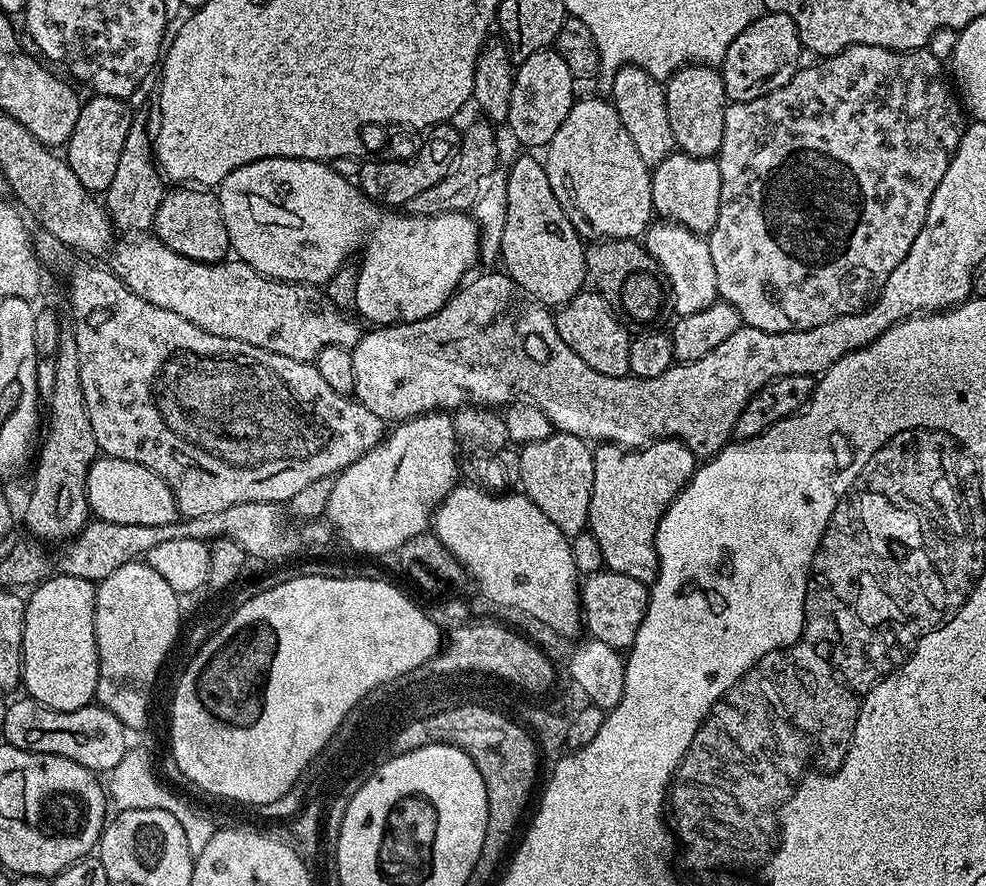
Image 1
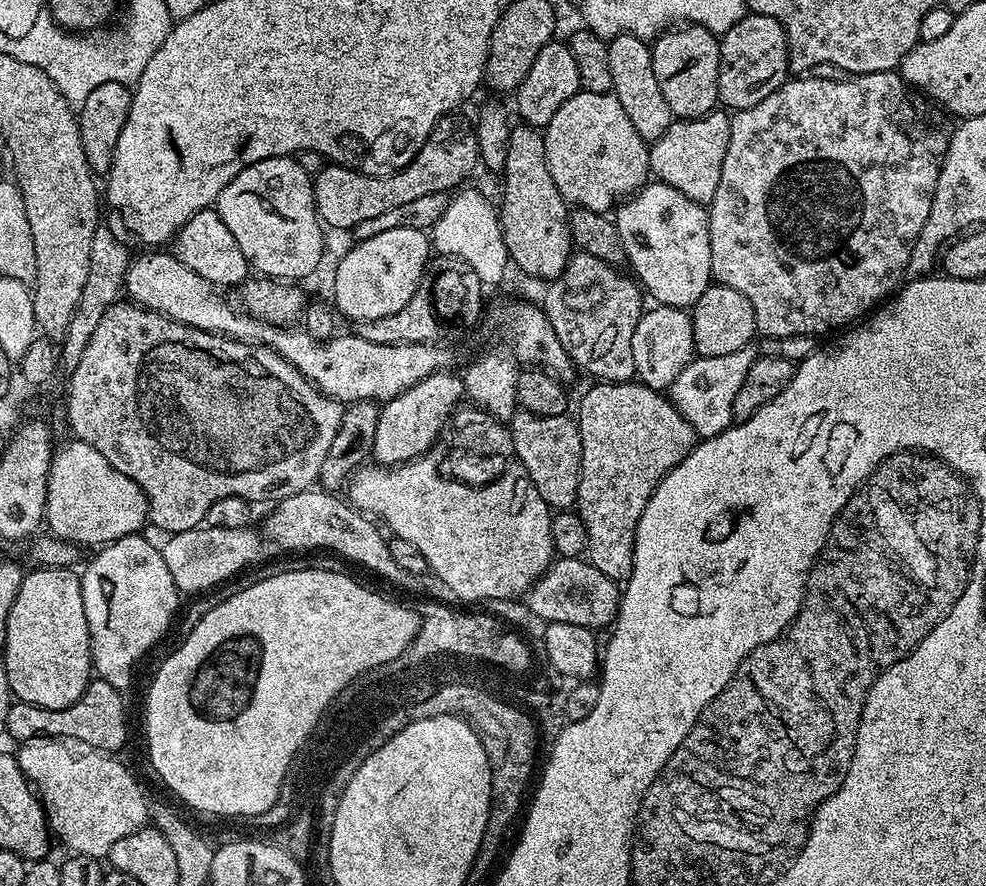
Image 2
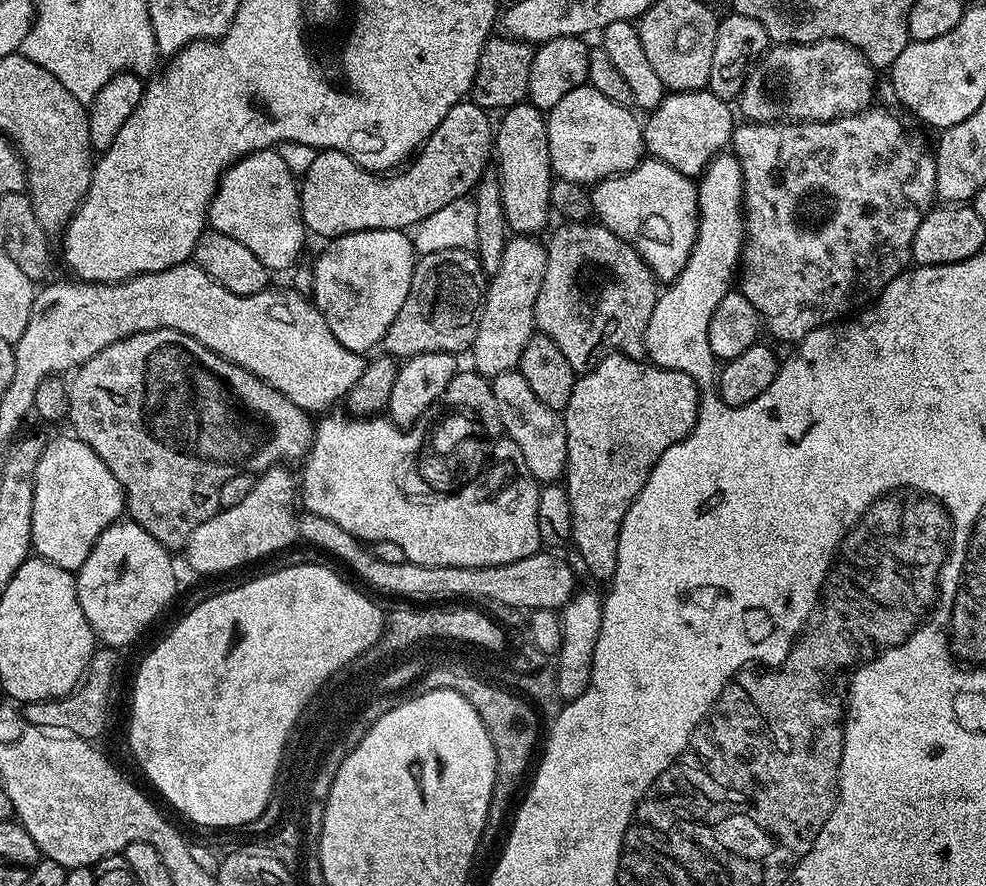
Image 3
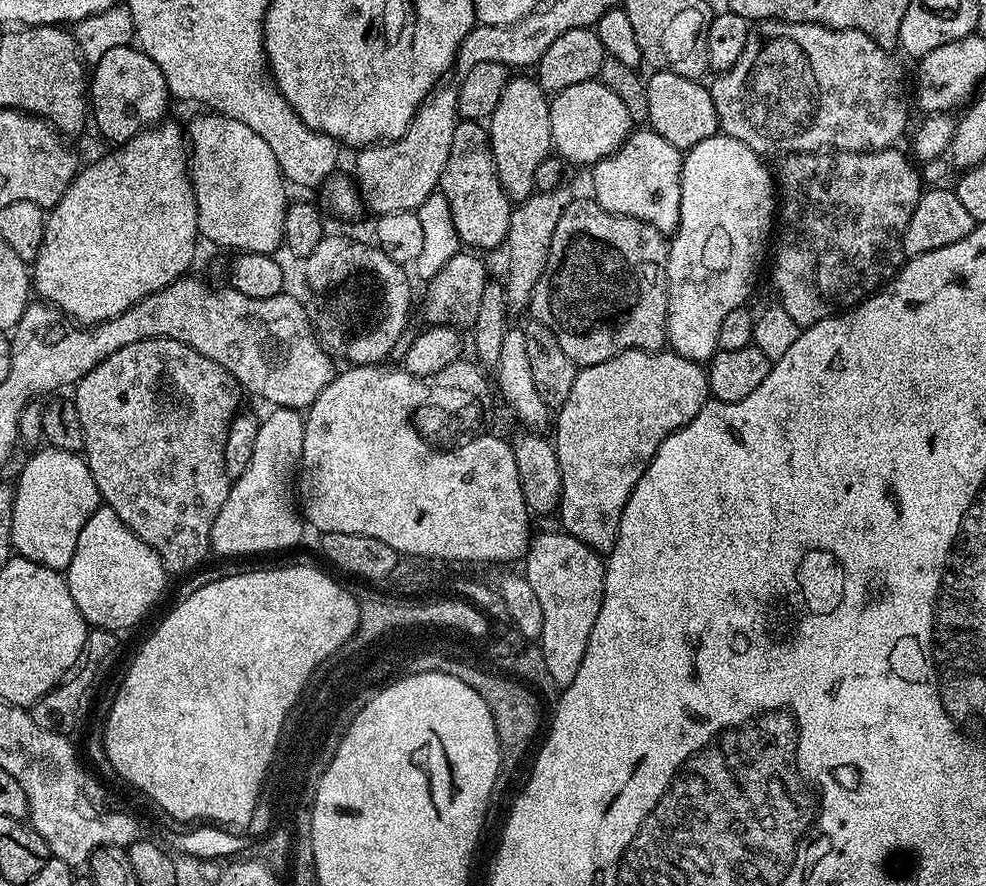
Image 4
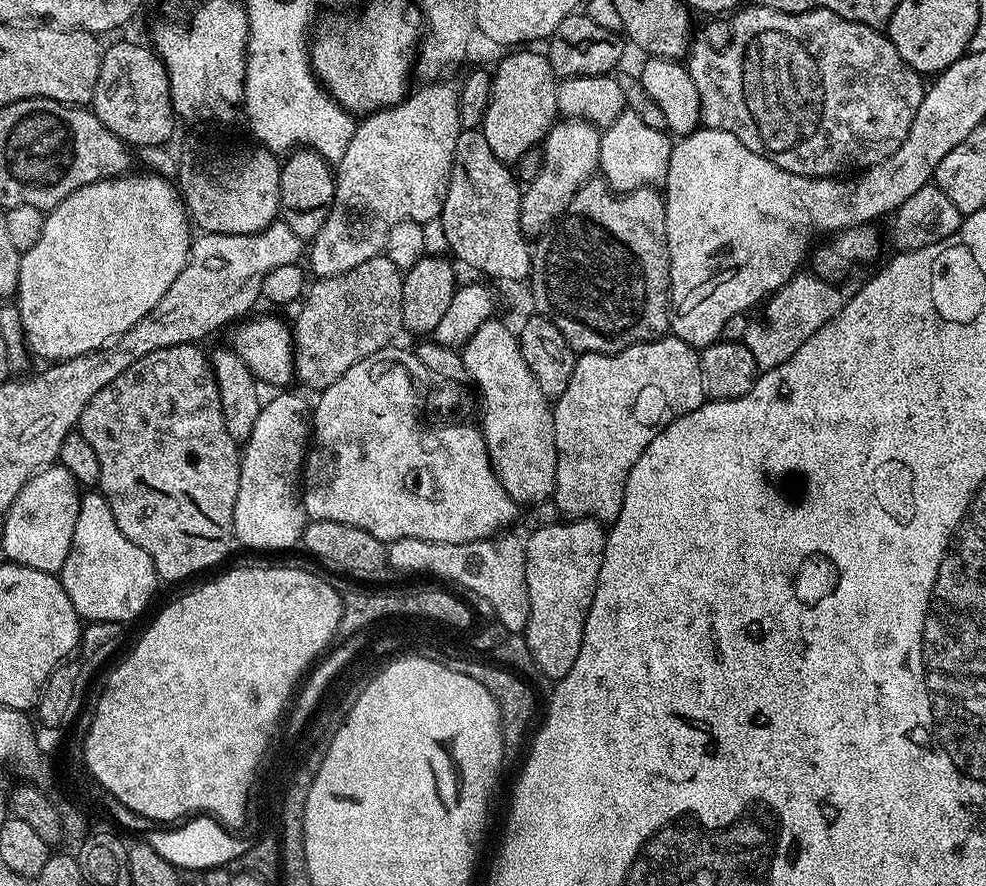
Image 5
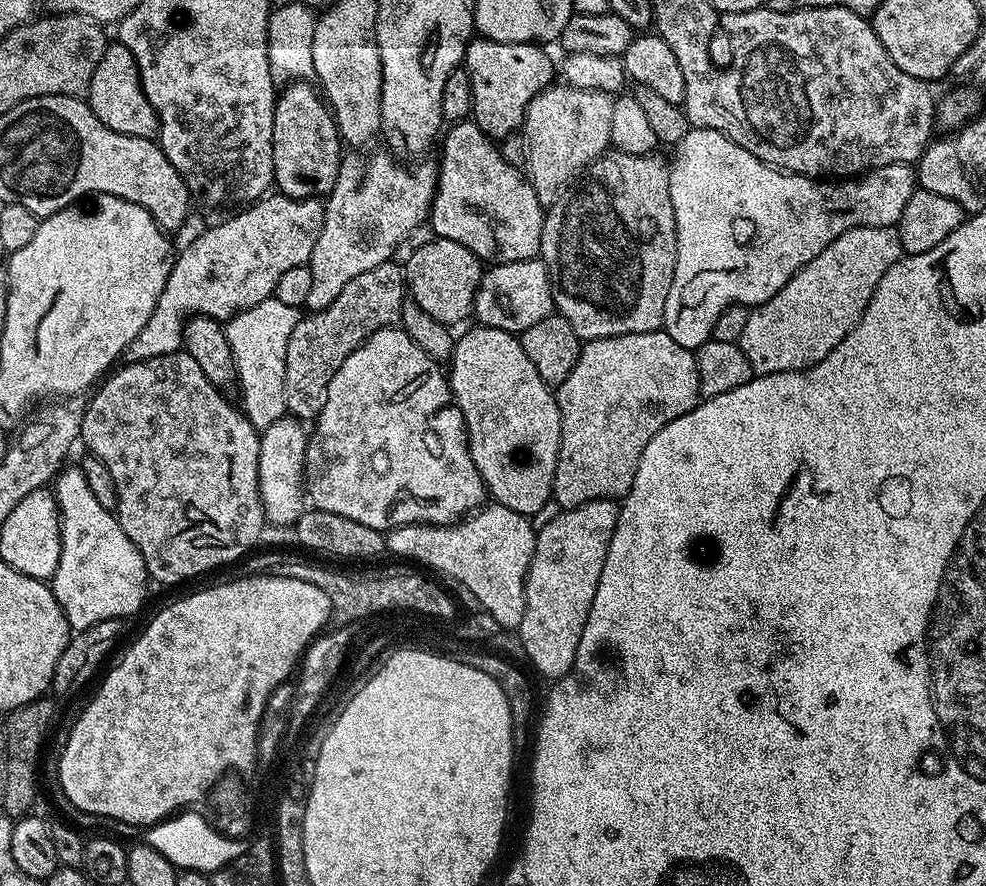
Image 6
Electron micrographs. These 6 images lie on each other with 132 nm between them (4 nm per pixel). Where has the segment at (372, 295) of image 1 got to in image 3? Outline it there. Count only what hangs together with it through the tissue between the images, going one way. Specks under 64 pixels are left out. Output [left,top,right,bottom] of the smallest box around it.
[207,151,418,354]

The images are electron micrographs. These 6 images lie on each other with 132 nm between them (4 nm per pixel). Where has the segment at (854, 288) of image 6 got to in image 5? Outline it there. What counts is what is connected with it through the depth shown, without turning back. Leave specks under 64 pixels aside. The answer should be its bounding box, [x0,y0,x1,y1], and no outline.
[743,274,845,369]

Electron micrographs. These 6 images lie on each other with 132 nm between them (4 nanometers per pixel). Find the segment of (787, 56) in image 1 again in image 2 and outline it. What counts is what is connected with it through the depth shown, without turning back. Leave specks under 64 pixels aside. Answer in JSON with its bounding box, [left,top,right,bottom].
[718,14,789,110]

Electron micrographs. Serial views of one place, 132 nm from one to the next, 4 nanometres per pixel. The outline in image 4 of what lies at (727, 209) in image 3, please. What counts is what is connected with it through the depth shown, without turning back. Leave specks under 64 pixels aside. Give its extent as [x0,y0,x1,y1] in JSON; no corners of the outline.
[668,134,778,360]

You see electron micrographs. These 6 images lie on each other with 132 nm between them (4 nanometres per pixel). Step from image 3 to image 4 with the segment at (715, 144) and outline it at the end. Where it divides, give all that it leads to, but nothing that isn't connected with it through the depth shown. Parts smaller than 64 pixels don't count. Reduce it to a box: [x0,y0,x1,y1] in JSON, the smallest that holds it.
[646,71,720,150]

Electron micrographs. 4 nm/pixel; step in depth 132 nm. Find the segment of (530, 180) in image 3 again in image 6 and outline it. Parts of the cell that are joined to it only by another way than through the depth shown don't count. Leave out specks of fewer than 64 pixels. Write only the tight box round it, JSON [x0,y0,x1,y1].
[462,38,557,142]

